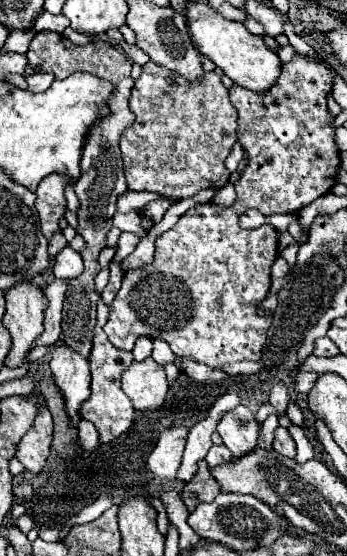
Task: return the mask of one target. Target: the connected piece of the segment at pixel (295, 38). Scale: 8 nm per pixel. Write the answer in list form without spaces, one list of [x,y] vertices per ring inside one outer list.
[[[286,20],[286,32],[284,32],[286,36],[288,36],[288,40],[290,40],[290,46],[298,52],[298,54],[306,54],[306,56],[316,56],[316,50],[312,48],[312,46],[308,46],[296,32],[294,32],[294,28],[292,28],[292,24]]]

